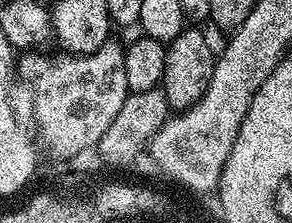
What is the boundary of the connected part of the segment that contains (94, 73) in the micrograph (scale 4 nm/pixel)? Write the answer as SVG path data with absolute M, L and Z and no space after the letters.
M114 40L105 41L94 54L57 53L57 58L48 52L24 52L18 58L18 78L32 85L32 106L36 109L36 122L40 125L39 141L48 145L48 150L56 158L72 158L83 152L87 146L95 147L100 137L118 116L118 108L122 108L128 99L129 89L126 84L126 68L124 67L125 47Z

